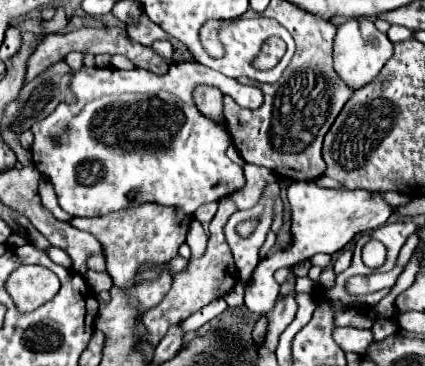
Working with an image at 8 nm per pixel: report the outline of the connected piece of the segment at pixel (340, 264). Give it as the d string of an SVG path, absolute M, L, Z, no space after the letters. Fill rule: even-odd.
M343 248L343 250L339 252L339 256L337 256L337 260L335 260L333 270L339 274L339 272L343 272L349 264L351 264L351 248Z

